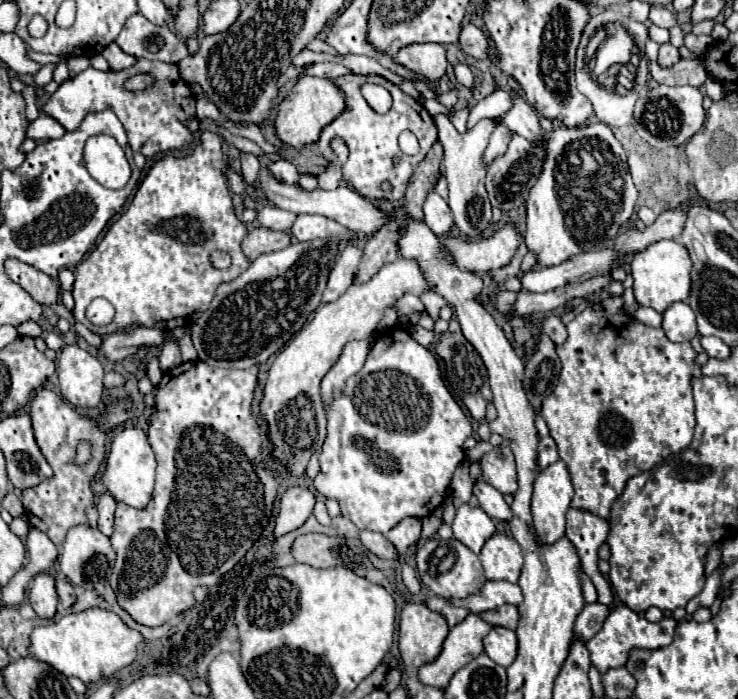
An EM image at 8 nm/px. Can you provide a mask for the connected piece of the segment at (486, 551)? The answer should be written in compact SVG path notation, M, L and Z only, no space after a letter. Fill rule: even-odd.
M492 535L482 551L480 561L488 581L510 581L518 583L520 569L522 569L522 551L520 545L508 535Z

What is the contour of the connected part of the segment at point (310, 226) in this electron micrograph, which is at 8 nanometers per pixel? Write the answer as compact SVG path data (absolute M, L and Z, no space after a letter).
M298 215L294 227L292 227L292 235L298 241L314 241L314 239L356 239L356 233L328 217L322 215Z

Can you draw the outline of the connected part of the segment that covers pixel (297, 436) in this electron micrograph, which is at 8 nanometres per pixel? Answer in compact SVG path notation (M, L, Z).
M398 257L396 261L386 263L366 283L352 285L338 301L320 305L302 331L296 333L276 355L264 387L260 411L268 421L274 455L282 459L294 475L302 475L306 471L308 459L312 453L320 451L324 443L326 411L320 399L320 381L340 359L344 345L350 341L370 339L384 317L384 309L394 307L402 295L412 293L420 297L426 291L432 291L432 285L424 277L418 261Z

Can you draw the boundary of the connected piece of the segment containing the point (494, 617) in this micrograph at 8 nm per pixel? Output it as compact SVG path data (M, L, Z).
M502 605L502 607L496 607L492 611L486 611L484 615L480 615L484 621L488 621L490 625L502 625L502 627L508 627L508 629L514 629L518 625L518 607L516 605Z

